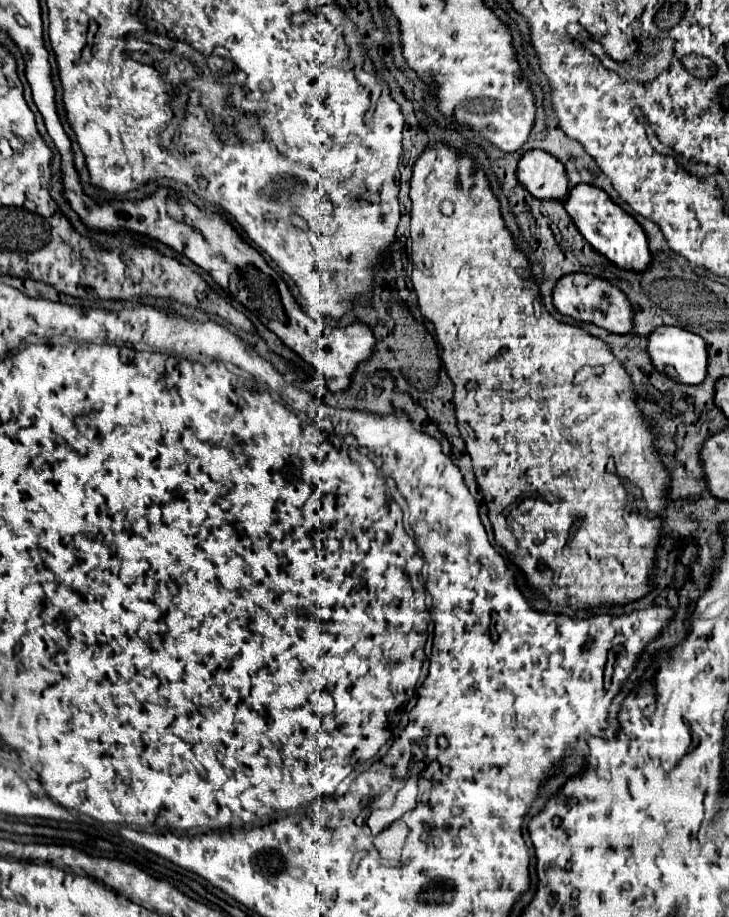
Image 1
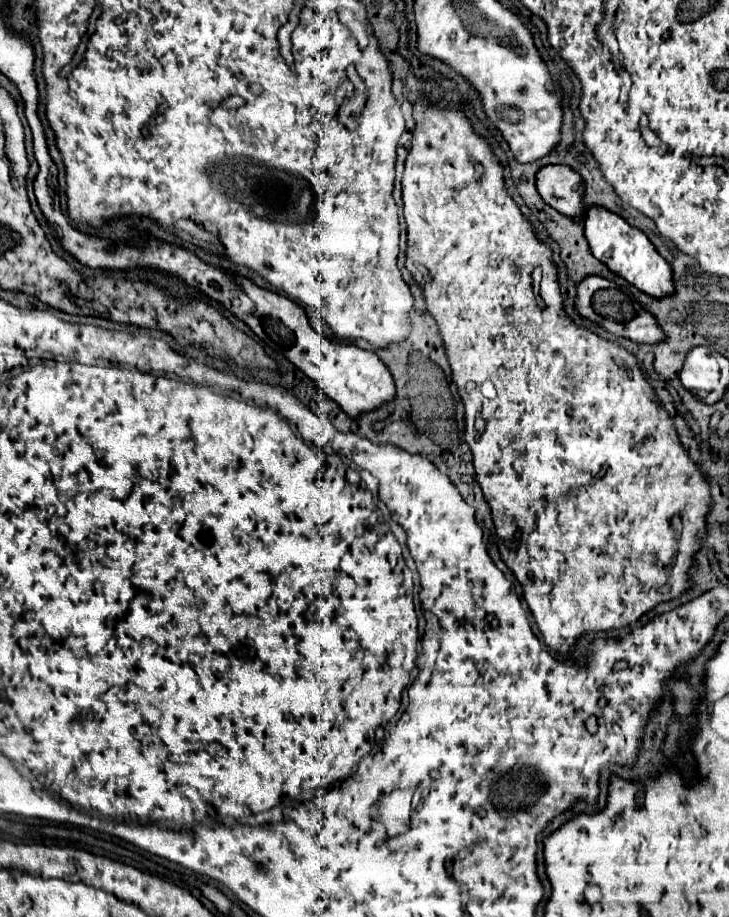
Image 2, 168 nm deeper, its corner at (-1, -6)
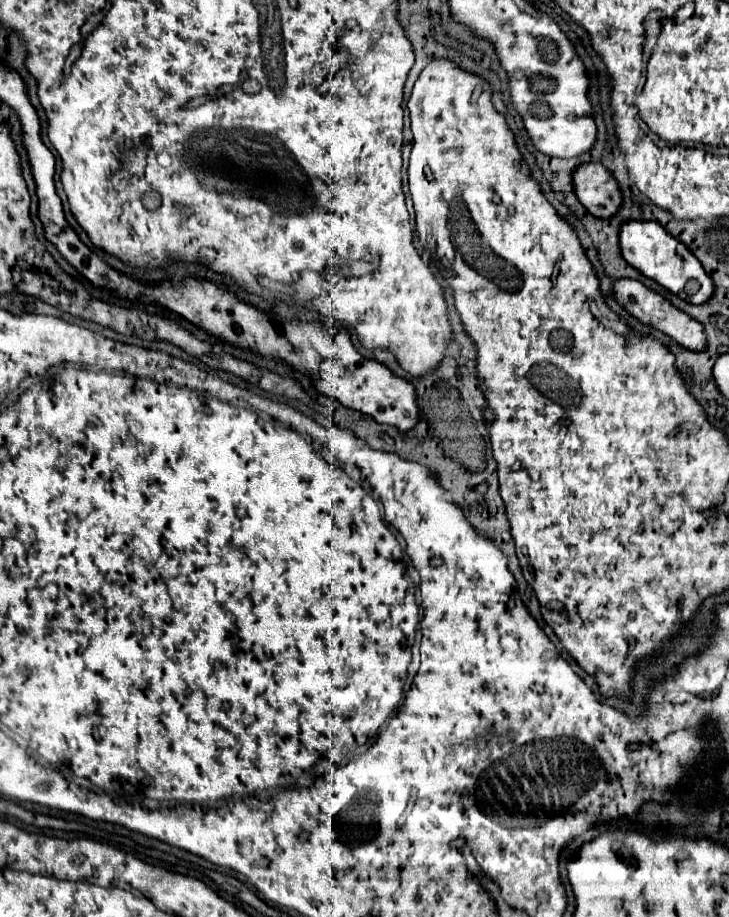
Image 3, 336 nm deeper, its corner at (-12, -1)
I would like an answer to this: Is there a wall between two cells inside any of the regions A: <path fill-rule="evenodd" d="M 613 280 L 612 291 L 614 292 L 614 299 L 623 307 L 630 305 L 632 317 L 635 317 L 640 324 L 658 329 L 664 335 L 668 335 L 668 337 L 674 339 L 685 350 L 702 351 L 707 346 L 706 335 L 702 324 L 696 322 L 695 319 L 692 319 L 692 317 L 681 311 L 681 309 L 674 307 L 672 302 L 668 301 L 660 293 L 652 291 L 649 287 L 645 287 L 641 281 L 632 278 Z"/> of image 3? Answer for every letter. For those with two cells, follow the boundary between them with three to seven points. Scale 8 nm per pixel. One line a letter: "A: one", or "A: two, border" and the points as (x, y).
A: one

